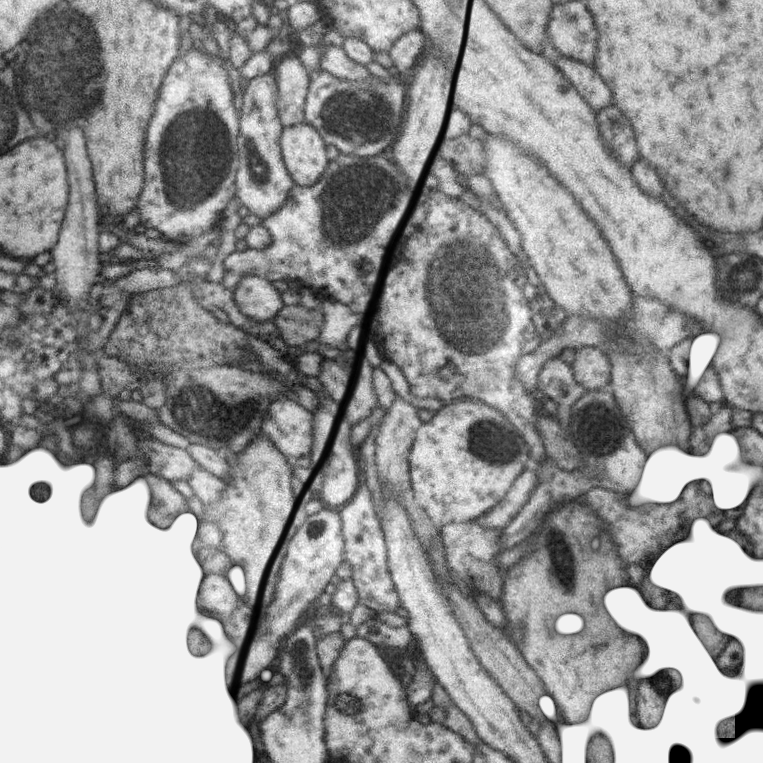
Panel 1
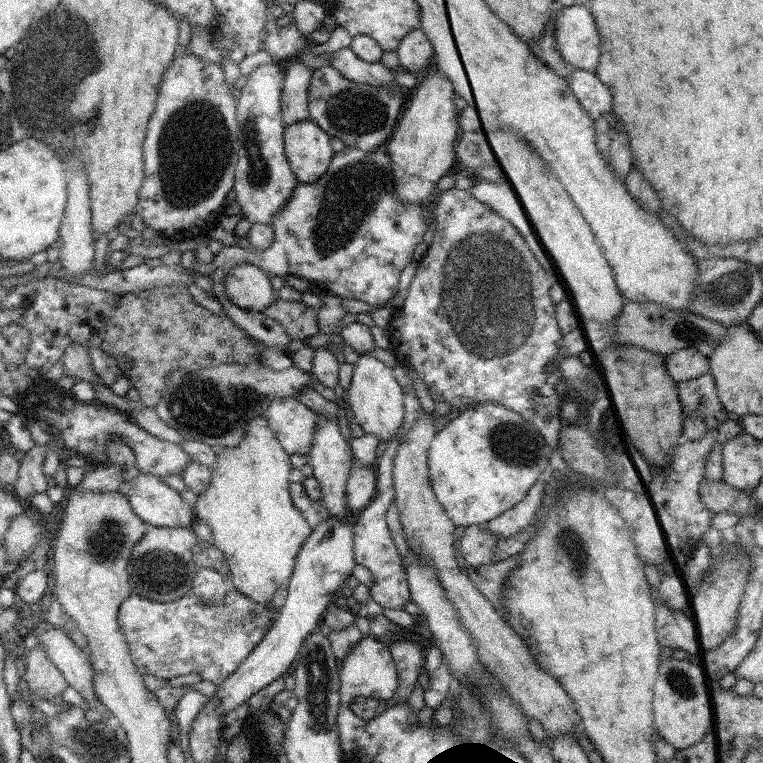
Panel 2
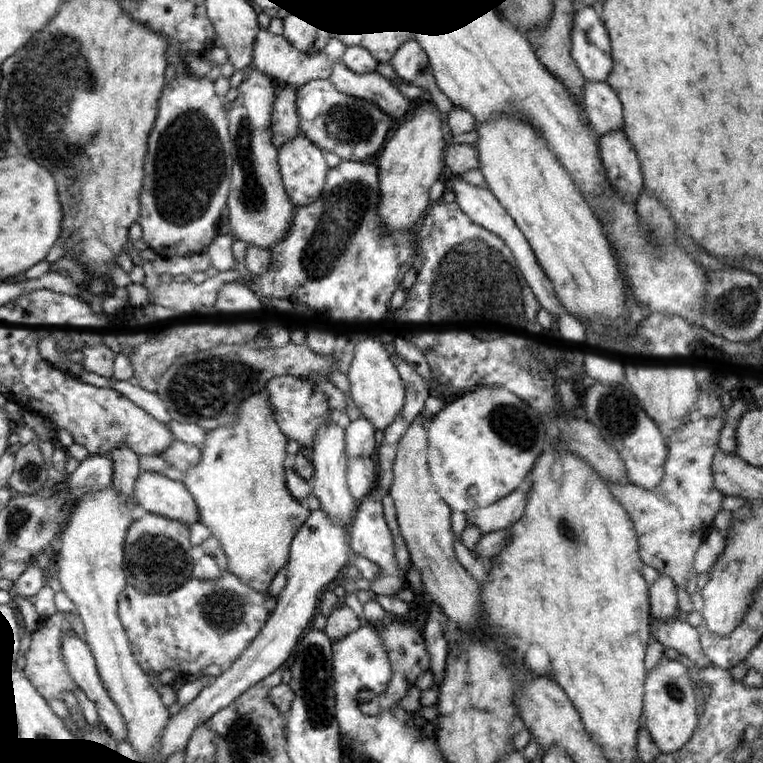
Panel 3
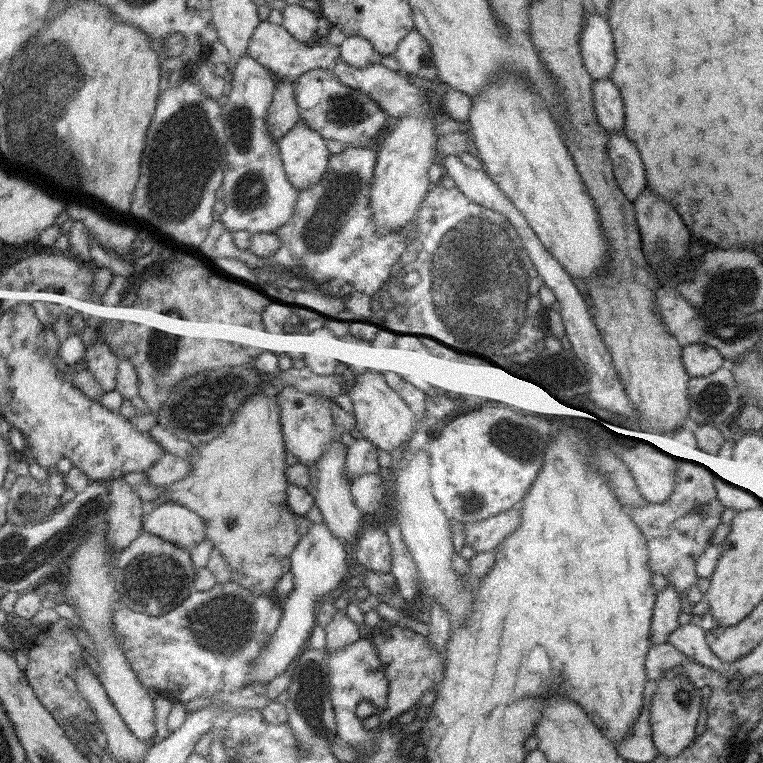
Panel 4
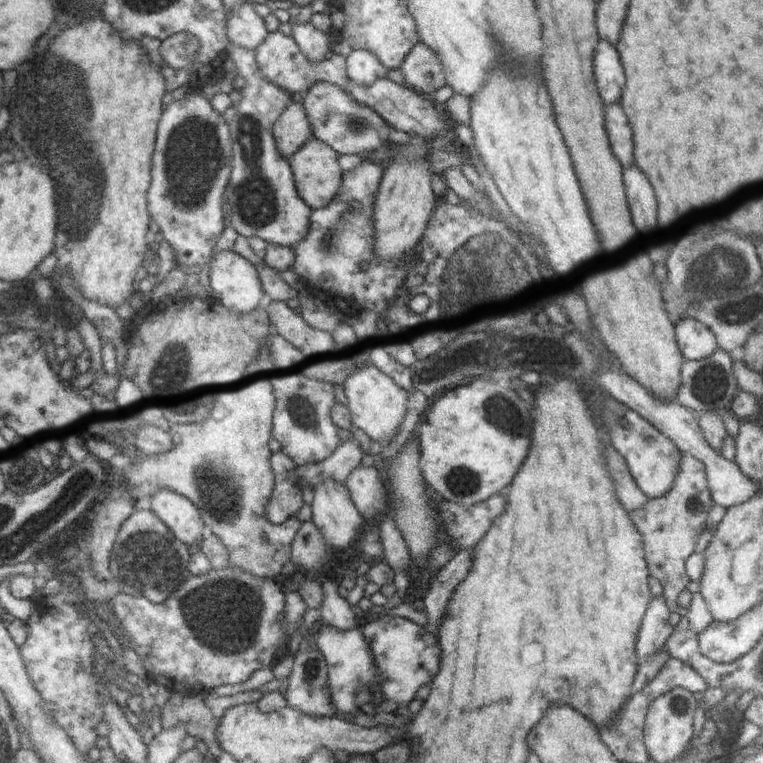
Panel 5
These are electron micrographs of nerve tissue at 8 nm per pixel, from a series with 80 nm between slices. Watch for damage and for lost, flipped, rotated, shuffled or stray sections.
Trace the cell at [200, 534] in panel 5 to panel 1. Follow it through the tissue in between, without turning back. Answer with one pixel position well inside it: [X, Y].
[159, 503]

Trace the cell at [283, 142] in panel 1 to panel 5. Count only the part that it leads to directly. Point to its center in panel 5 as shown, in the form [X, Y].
[318, 178]

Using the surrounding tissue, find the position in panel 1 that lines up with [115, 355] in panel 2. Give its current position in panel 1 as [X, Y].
[118, 358]

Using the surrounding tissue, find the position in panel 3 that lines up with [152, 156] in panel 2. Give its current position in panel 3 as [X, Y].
[147, 168]

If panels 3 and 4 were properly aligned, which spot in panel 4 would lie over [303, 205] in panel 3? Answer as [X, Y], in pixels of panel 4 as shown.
[302, 187]

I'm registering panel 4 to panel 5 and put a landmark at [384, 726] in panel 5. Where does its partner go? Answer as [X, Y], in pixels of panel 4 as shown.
[385, 737]

